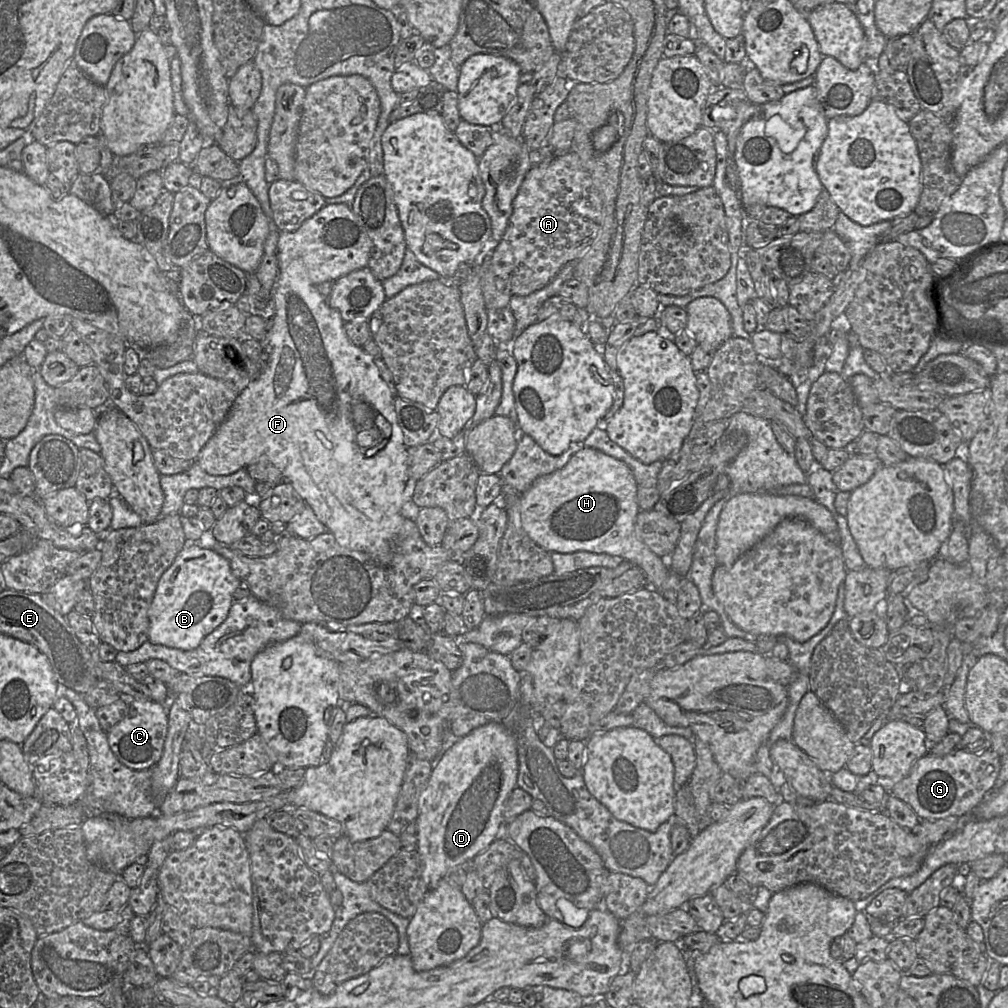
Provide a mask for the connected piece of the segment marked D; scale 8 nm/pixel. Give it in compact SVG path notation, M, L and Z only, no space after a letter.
M503 724L482 725L454 743L432 768L428 784L419 800L416 818L417 846L423 872L430 889L455 867L467 866L495 839L503 823L503 807L517 787L519 764L517 742Z

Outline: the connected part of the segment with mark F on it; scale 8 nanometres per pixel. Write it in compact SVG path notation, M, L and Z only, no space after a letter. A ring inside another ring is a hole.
M293 260L285 269L279 270L270 298L270 314L271 318L273 318L270 363L266 369L260 371L256 379L240 392L224 421L197 455L196 462L210 475L229 475L259 461L271 462L281 471L284 479L292 485L305 504L313 509L317 519L326 526L327 530L334 535L336 541L341 546L350 550L365 552L379 565L388 566L392 560L392 541L400 531L404 520L402 508L411 499L414 485L417 481L411 477L409 472L408 451L404 444L403 432L398 424L394 406L396 394L391 392L389 386L381 377L380 371L374 363L374 357L366 353L363 348L351 343L344 330L345 322L340 313L331 308L327 300L319 293L317 286L310 281L301 260ZM361 402L366 403L371 408L371 414L364 421L364 426L362 427L367 428L372 424L378 424L379 427L379 424L381 424L379 432L383 432L382 438L387 438L388 440L385 447L371 457L367 457L366 450L360 448L357 444L357 434L360 431L357 429L352 410L355 404Z

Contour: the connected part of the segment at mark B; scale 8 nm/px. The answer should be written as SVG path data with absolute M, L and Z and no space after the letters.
M187 540L171 566L161 575L148 610L148 641L181 650L193 650L205 636L216 629L228 616L233 603L232 595L240 580L232 573L229 561L213 549L200 547Z

